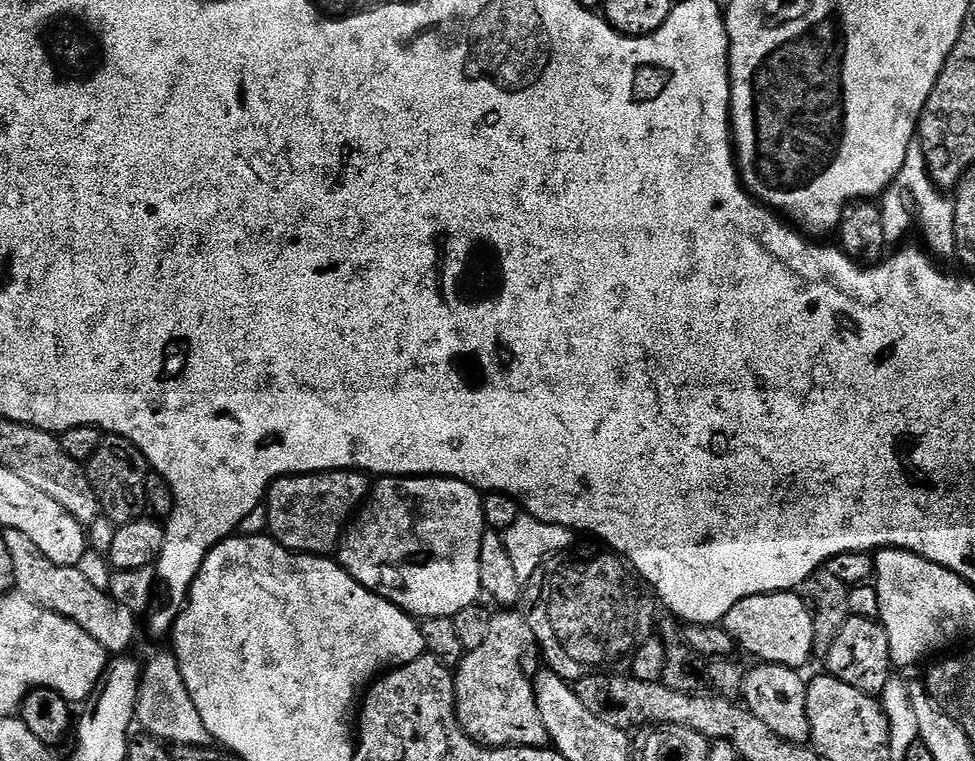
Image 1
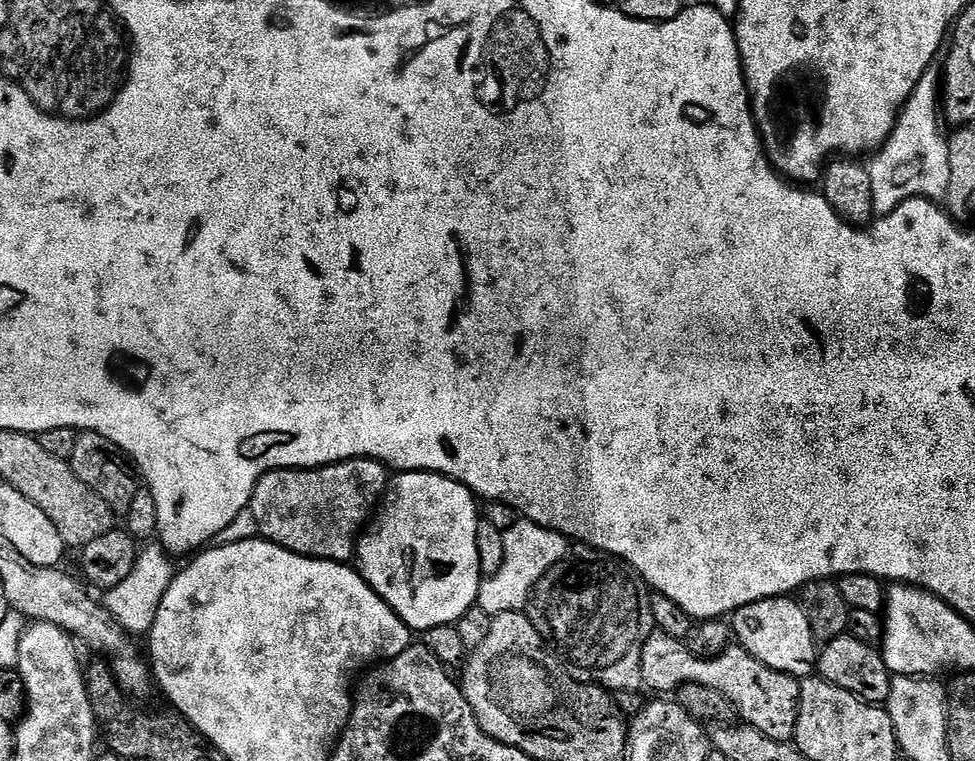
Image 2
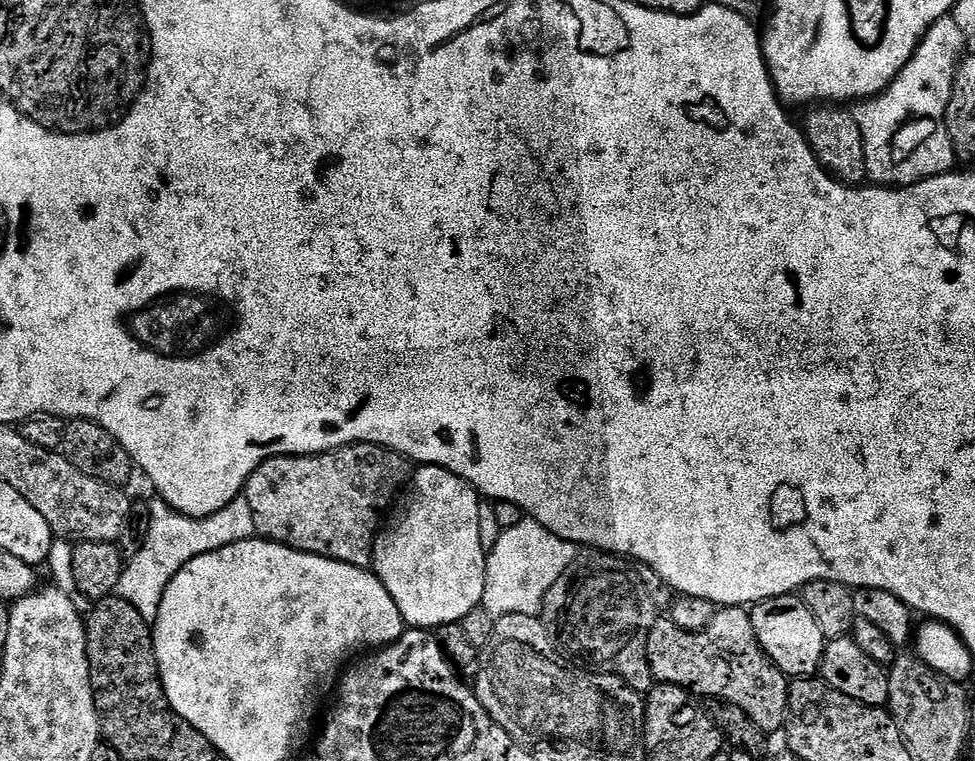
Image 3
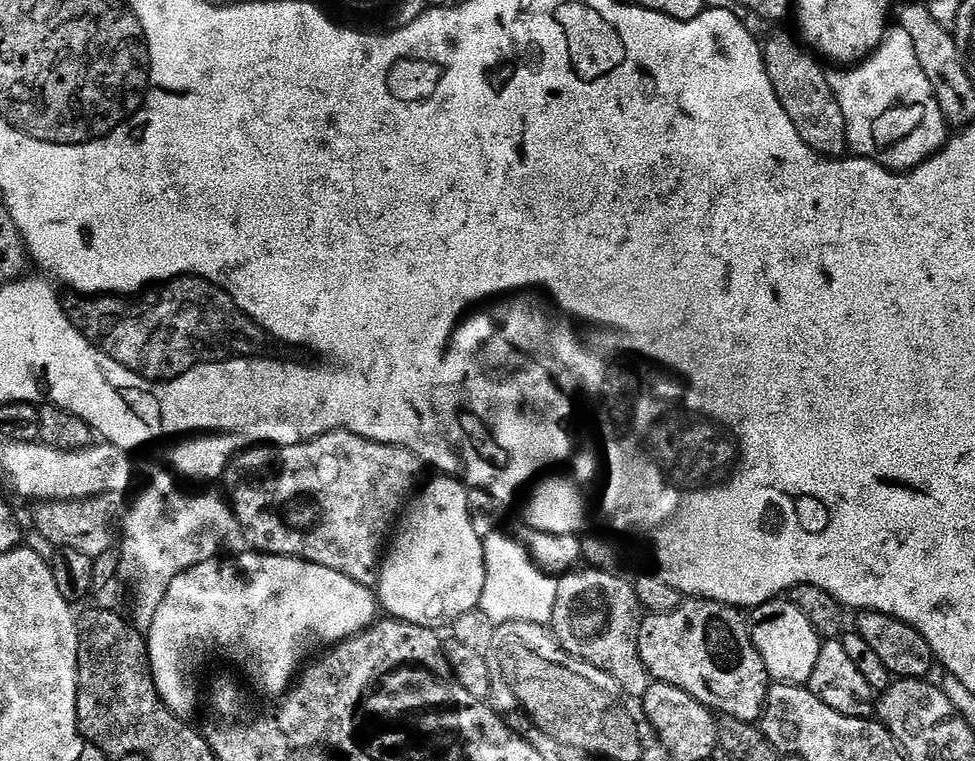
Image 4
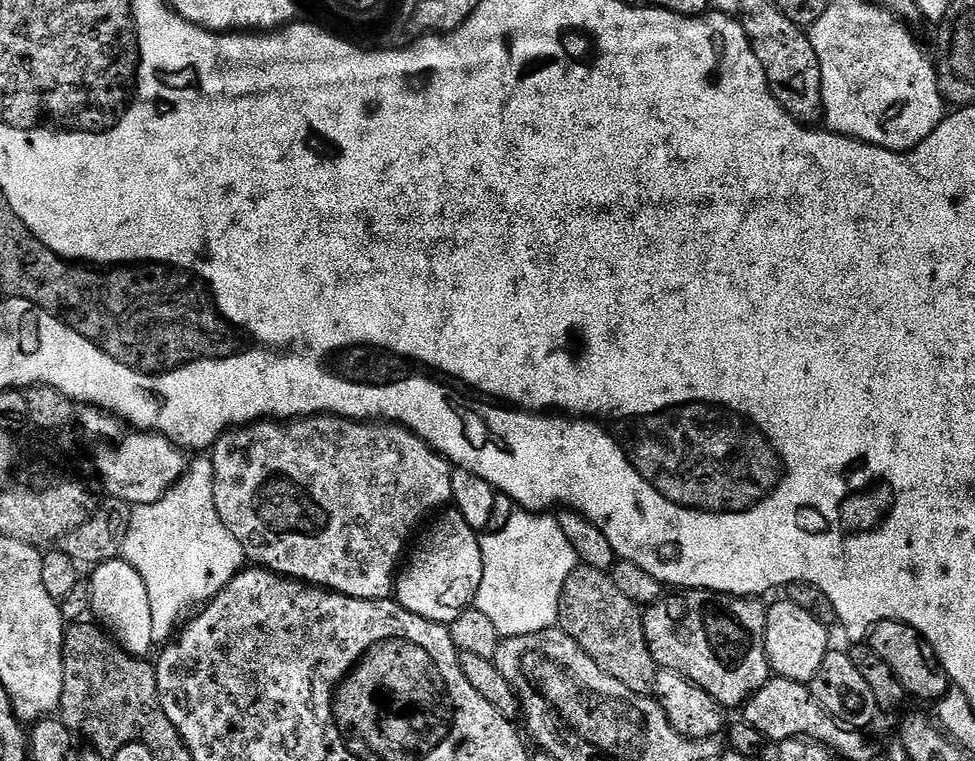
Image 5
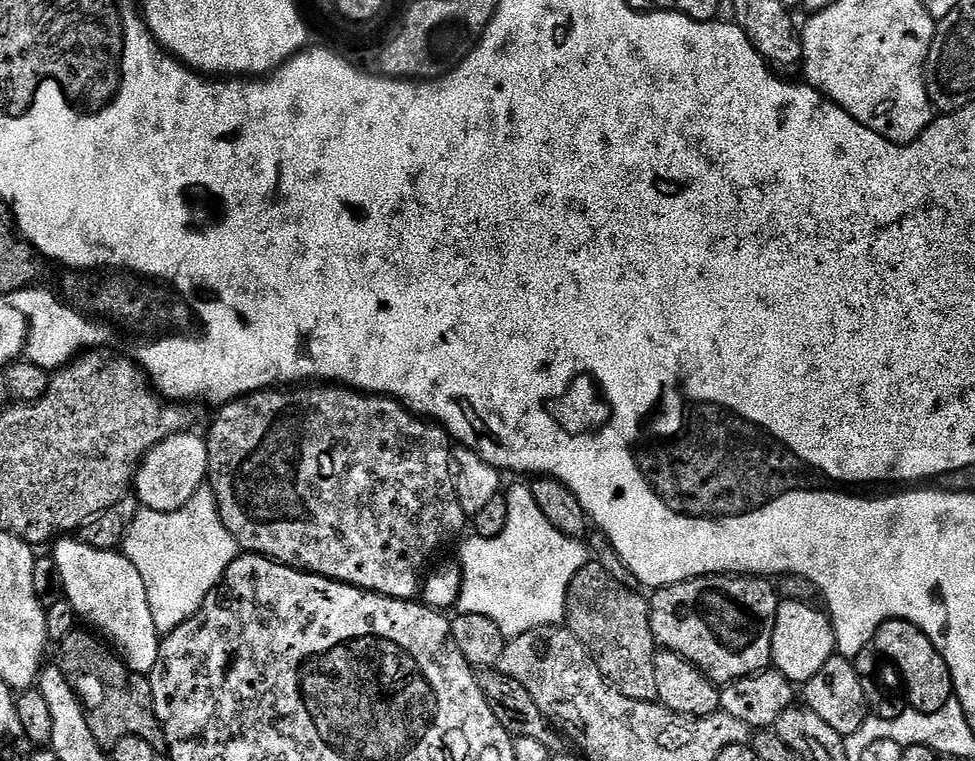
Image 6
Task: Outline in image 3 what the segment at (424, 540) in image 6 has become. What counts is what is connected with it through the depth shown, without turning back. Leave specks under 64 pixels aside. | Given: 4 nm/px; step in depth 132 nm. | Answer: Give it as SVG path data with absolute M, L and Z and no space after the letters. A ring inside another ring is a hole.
M352 444L348 448L339 448L336 452L323 452L317 456L274 456L252 471L252 475L244 483L242 500L248 505L252 515L252 526L257 537L271 540L273 544L282 544L285 548L293 548L296 552L309 552L311 556L325 556L328 560L337 560L339 564L364 566L369 563L382 513L397 499L398 493L405 483L406 472L404 476L403 466L405 467L395 455L389 454L385 449L377 448L375 444Z

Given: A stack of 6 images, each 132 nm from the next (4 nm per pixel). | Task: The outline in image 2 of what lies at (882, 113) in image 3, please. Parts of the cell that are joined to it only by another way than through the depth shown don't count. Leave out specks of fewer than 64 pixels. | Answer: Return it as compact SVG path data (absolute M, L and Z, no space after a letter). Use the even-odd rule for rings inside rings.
M930 70L918 82L914 94L904 104L904 110L896 120L894 130L881 148L876 149L867 161L870 187L874 190L874 213L877 217L890 214L907 200L943 201L950 190L950 154L945 133L940 133L942 125L942 76L939 71Z

